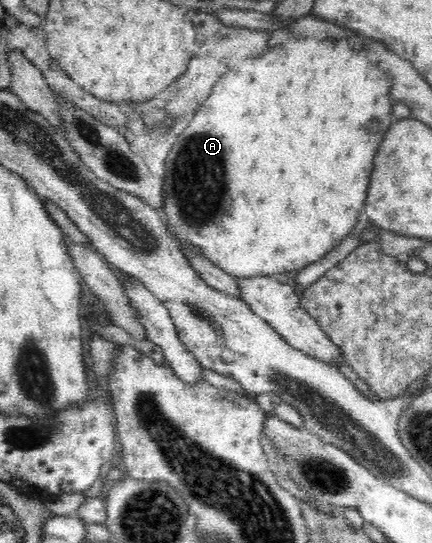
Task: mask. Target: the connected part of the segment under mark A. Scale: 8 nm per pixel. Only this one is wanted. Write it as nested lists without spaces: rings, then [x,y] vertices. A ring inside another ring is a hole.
[[[290,40],[284,46],[278,46],[263,56],[243,60],[229,69],[213,87],[210,96],[197,107],[194,118],[184,131],[179,131],[176,142],[170,149],[165,162],[164,204],[162,212],[166,214],[167,229],[181,246],[194,246],[199,254],[209,258],[218,268],[221,268],[235,278],[252,278],[252,276],[272,276],[286,274],[292,270],[302,270],[308,264],[318,262],[330,250],[334,250],[340,242],[350,234],[358,222],[358,214],[366,204],[366,198],[372,174],[372,162],[376,150],[382,142],[380,134],[384,134],[390,126],[392,102],[390,102],[390,84],[392,79],[382,73],[378,63],[370,62],[364,50],[352,50],[348,42],[320,42],[320,40]]]

